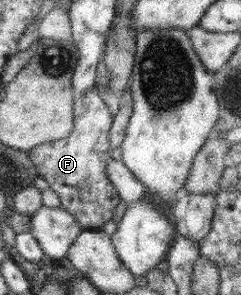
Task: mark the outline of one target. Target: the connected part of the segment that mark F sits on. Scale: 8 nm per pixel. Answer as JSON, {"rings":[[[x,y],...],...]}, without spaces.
{"rings":[[[96,86],[74,100],[74,128],[70,134],[57,141],[35,146],[29,151],[30,161],[34,163],[39,176],[59,196],[60,207],[72,214],[82,229],[101,230],[106,222],[112,221],[121,200],[106,169],[113,160],[109,139],[113,116],[96,91]]]}

